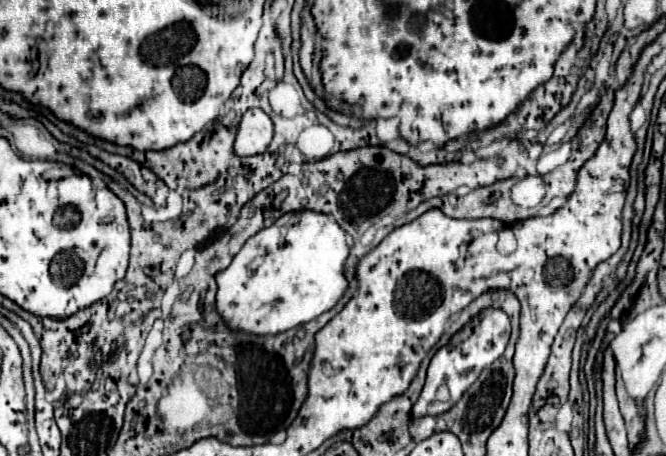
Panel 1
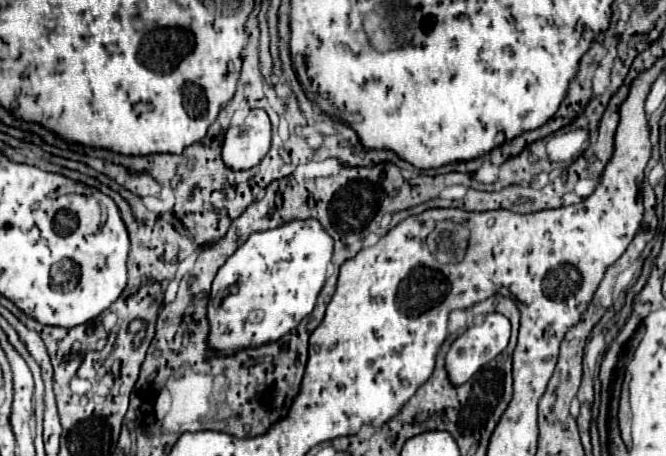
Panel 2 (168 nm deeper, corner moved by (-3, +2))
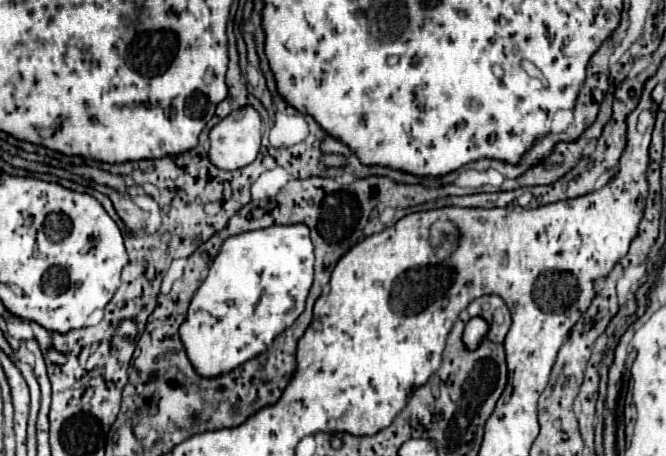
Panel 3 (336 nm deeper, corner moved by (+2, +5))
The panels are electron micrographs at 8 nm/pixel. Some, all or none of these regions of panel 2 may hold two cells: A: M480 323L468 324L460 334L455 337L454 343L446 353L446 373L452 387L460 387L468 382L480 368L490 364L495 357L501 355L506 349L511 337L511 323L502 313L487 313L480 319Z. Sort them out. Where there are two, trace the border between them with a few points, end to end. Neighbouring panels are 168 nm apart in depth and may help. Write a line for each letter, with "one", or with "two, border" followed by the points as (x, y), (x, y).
A: one

